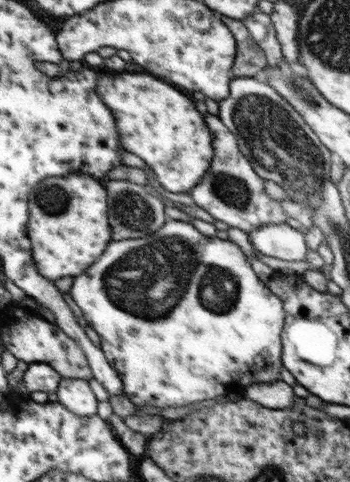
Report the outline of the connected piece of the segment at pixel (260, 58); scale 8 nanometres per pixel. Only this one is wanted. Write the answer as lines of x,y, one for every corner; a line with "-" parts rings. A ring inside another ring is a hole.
220,16
221,22
233,34
236,56
232,72
235,77
259,77
267,65
264,50
251,38
249,30
241,20

